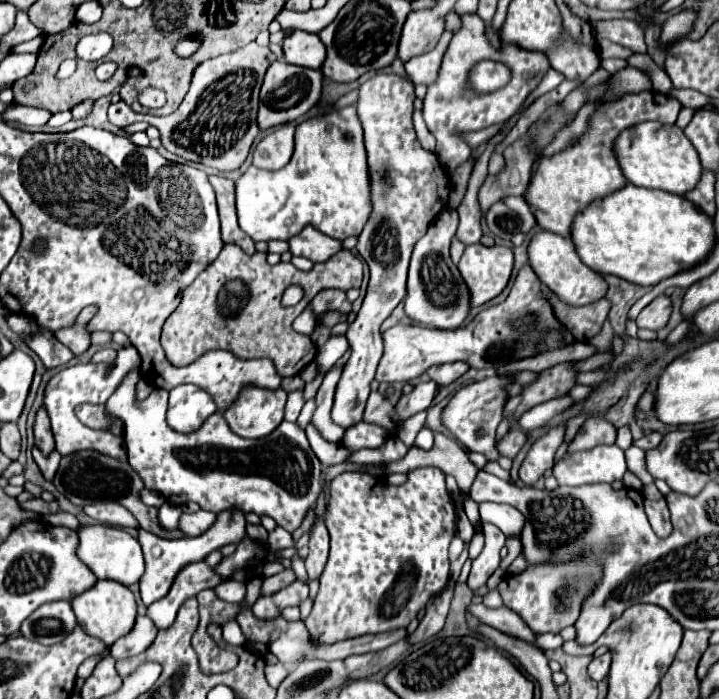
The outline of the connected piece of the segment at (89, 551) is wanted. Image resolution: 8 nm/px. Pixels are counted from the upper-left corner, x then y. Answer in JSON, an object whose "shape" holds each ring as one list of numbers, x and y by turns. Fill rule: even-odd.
{"shape":[[93,523,93,525,81,525,77,529,77,537,79,537,77,557,97,575,97,579,113,579,123,585,131,585,137,583,139,577,143,575,145,561,143,561,141,545,125,529]]}

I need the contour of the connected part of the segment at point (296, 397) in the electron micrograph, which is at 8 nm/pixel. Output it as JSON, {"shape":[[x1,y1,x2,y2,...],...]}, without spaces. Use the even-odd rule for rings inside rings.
{"shape":[[304,389,289,393,287,398,287,407,285,407,285,419,287,421,295,421,299,417,299,413,305,404,303,397]]}

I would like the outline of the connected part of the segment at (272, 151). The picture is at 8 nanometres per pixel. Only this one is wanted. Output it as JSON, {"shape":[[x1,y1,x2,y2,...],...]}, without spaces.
{"shape":[[283,125,265,135,265,139,261,139,255,147,253,165,269,171,285,167,293,155,293,133,293,125]]}

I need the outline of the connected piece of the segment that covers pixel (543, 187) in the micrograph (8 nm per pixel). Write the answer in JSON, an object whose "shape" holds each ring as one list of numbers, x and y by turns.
{"shape":[[643,91,643,93,625,93,617,97,615,101,609,101,607,105,601,105,593,115,587,133,579,137,575,145,565,147,561,153,555,153,551,157,539,159,537,171,531,177,523,199,527,201,531,213,535,215,541,229,569,237,573,215,585,209,593,199,613,193,615,189,621,189,627,185,627,179,623,177,619,163,613,155,613,141,615,137,641,121,661,121,661,123,675,123,679,115,681,103,665,93,659,91]]}

